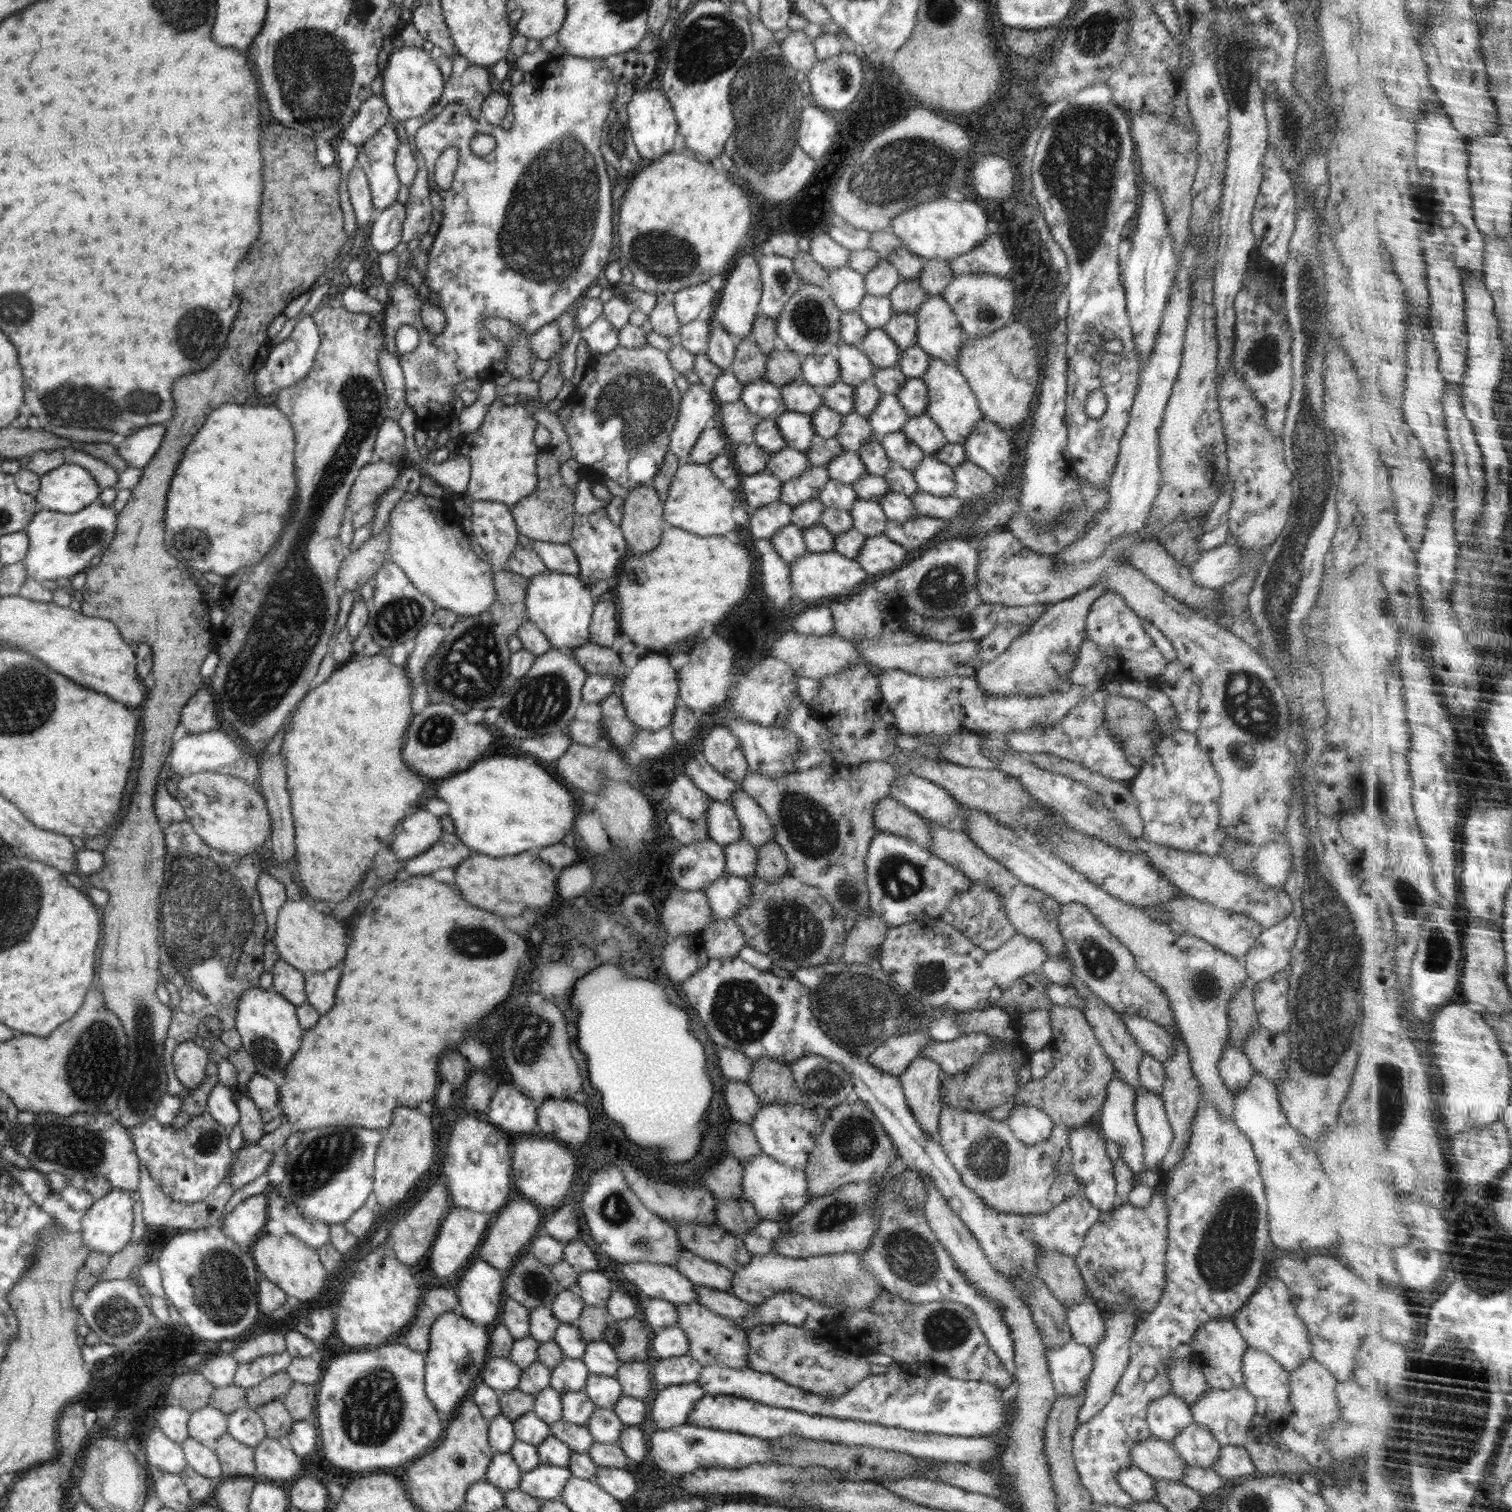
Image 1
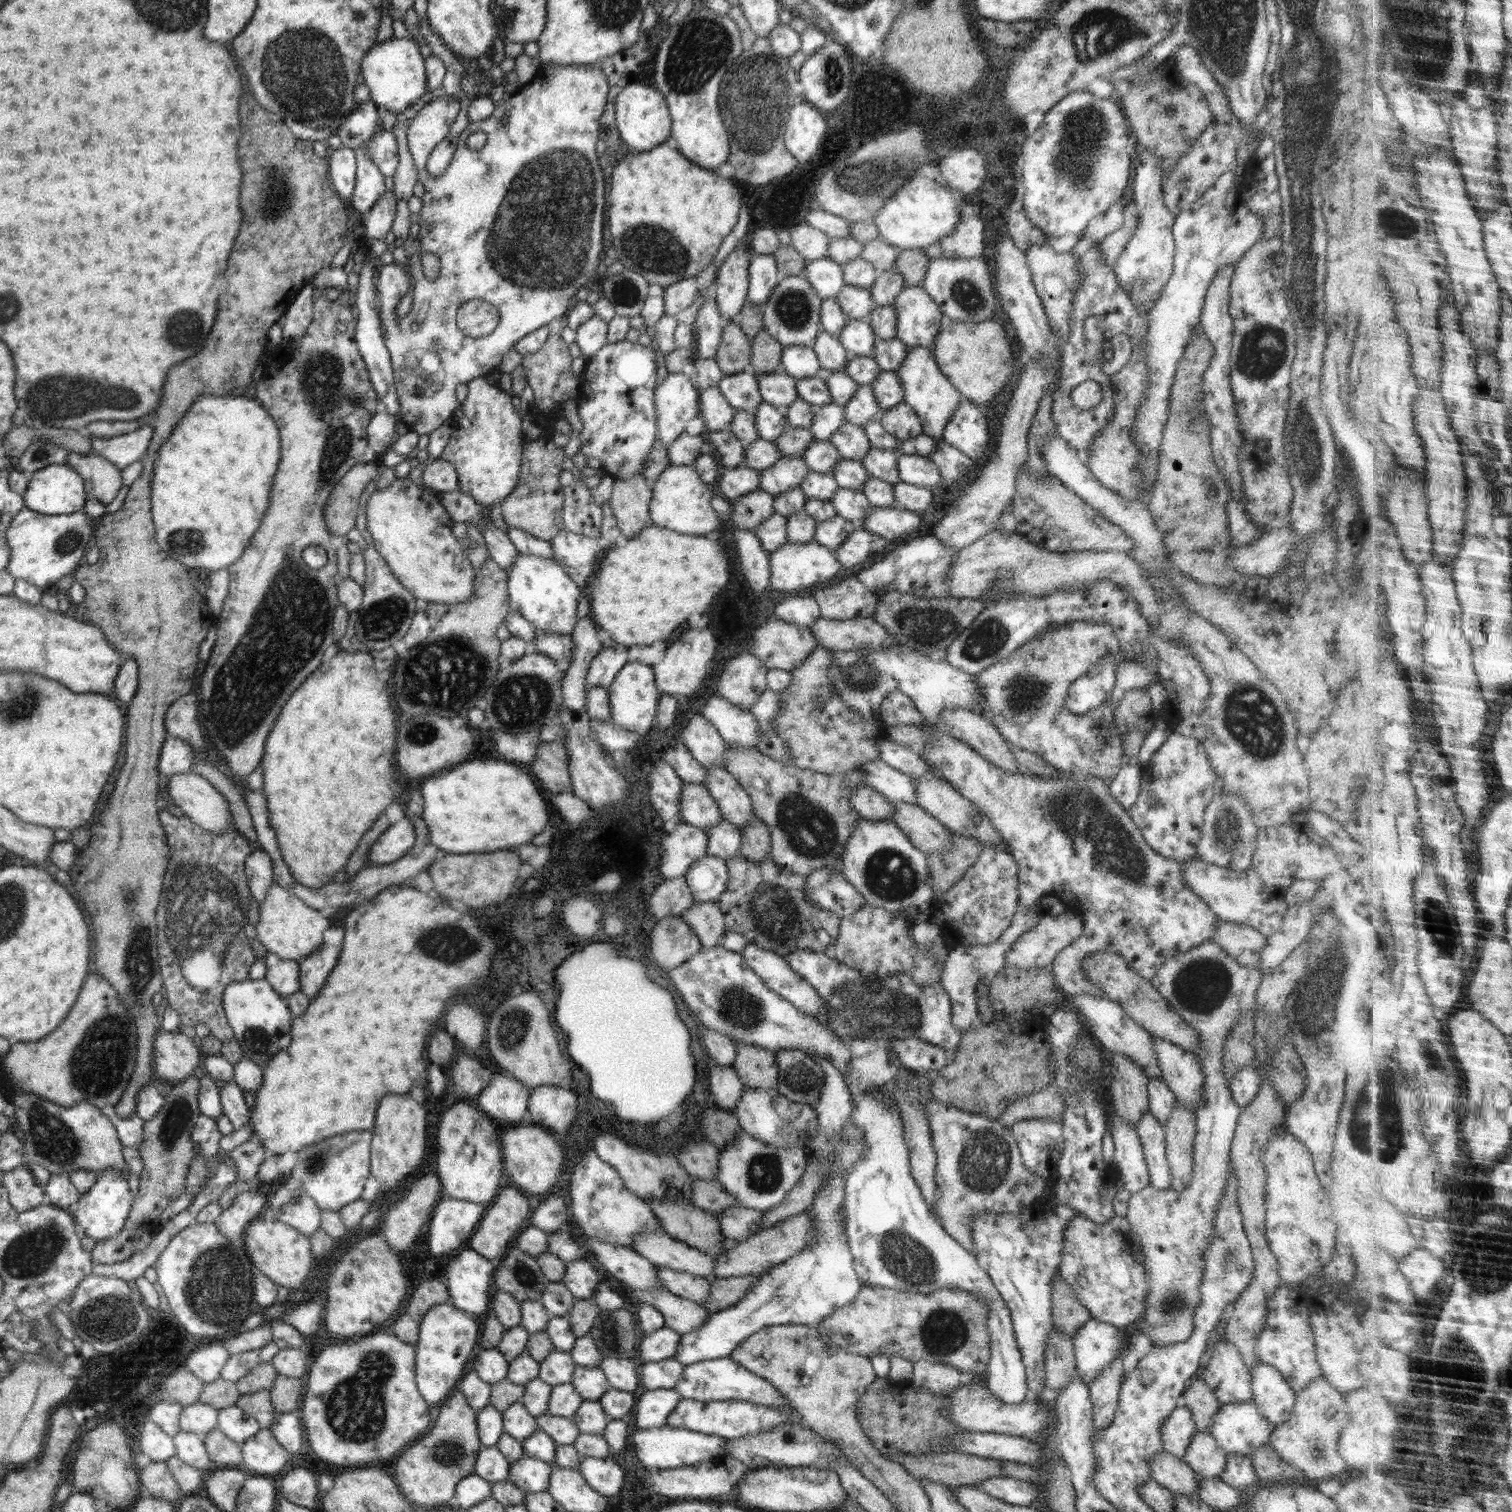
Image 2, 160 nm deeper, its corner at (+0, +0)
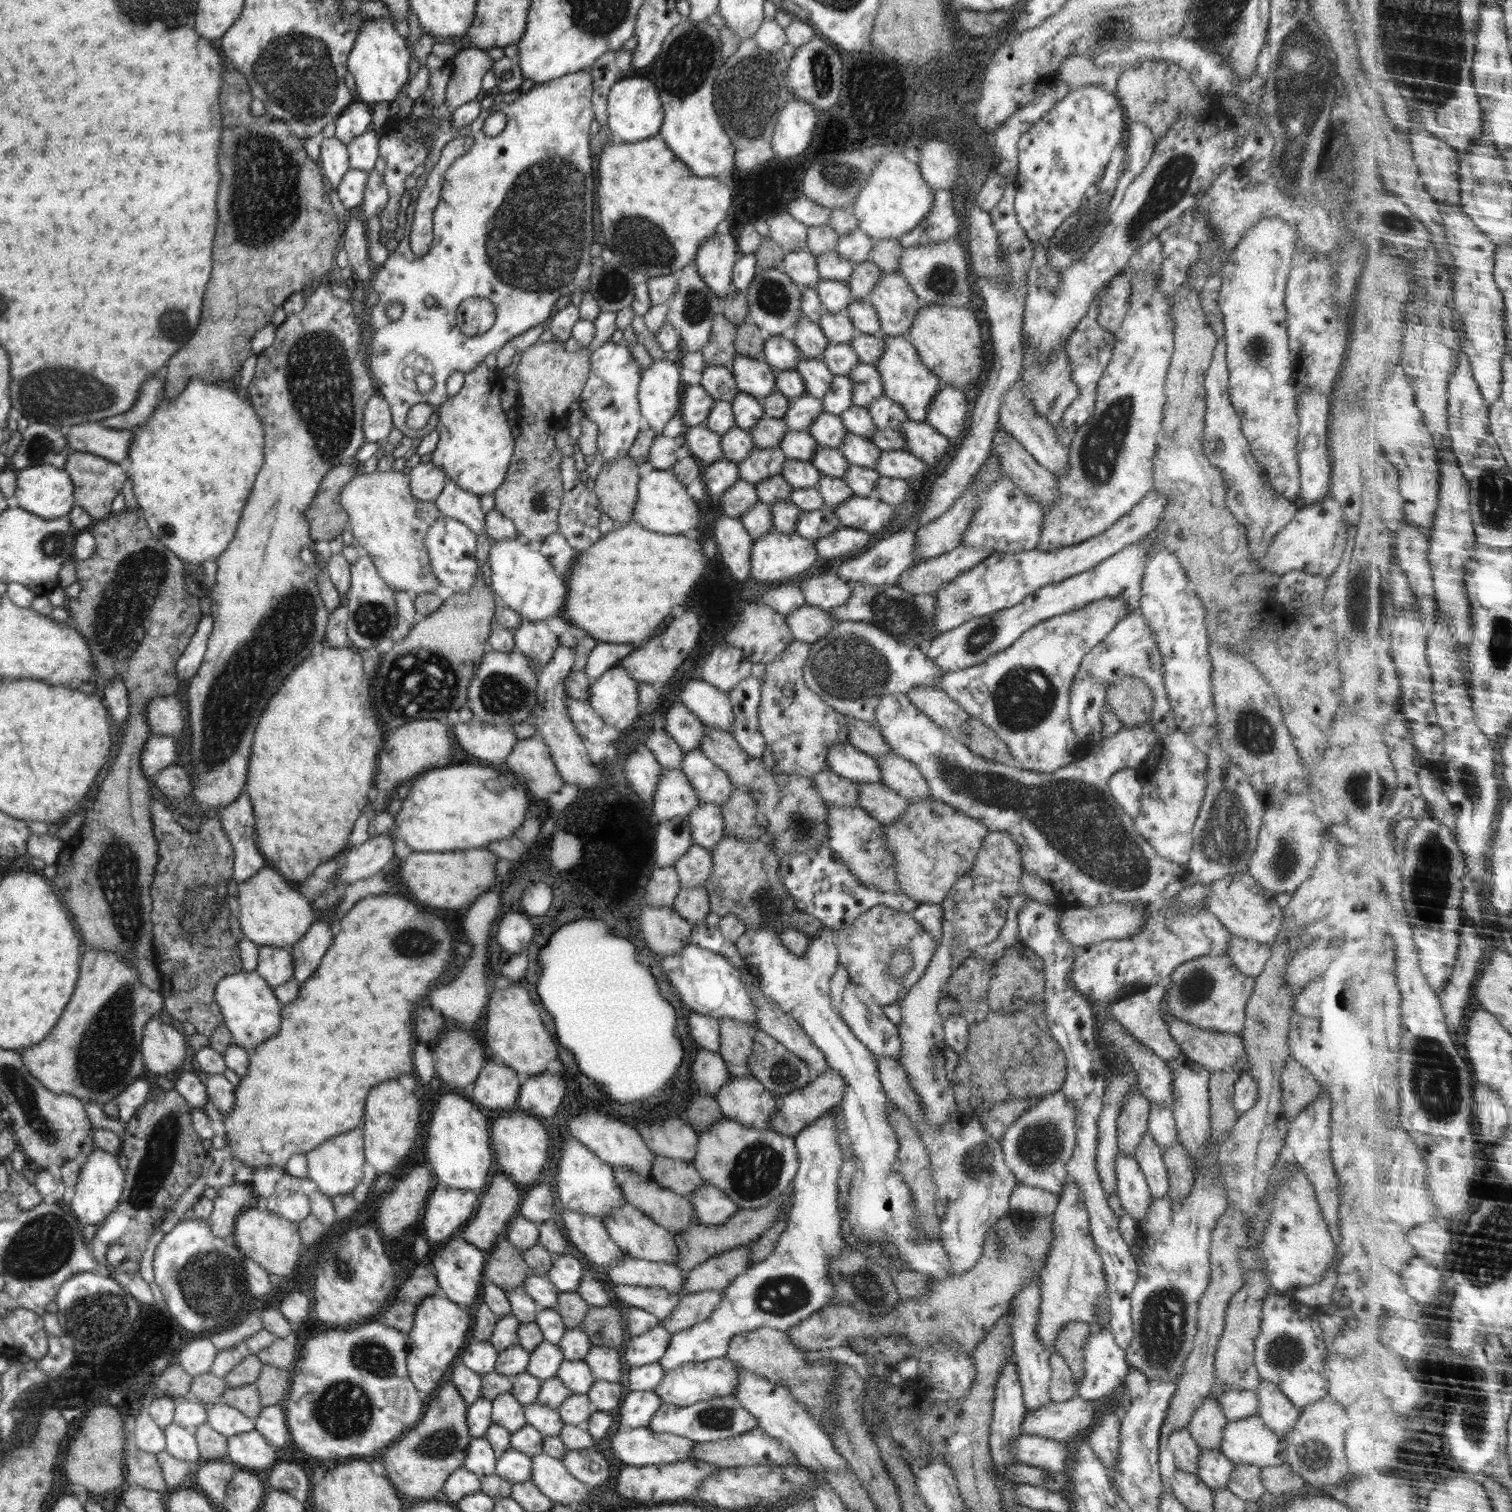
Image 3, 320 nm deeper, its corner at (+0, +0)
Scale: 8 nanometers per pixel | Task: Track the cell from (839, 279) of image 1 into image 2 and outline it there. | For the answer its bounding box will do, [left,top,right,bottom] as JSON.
[801,257,846,300]

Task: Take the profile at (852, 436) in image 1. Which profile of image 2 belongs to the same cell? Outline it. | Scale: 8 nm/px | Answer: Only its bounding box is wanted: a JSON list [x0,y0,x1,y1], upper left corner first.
[809,403,847,442]

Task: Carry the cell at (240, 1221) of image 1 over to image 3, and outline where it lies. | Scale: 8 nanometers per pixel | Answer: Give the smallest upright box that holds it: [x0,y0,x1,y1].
[206,1183,255,1238]

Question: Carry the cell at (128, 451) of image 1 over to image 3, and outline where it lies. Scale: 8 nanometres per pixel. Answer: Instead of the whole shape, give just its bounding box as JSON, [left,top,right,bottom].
[65,422,134,466]

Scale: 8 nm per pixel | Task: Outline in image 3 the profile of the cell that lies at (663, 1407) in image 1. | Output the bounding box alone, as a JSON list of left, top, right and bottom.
[618,1391,663,1428]

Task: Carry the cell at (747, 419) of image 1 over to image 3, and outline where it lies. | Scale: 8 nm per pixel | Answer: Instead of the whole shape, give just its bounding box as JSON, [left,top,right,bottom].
[681,385,714,427]

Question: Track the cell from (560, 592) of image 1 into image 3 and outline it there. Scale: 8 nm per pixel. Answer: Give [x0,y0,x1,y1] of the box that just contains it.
[487,539,567,622]

